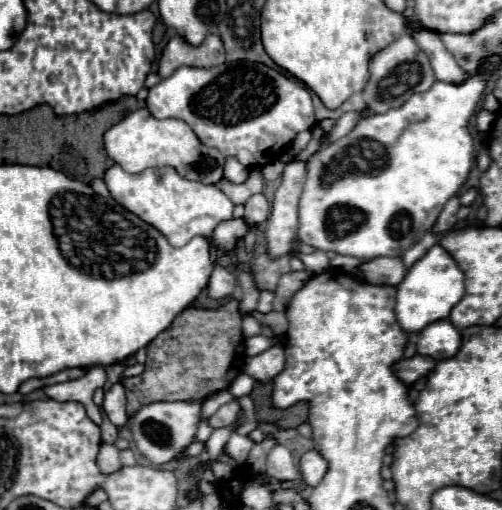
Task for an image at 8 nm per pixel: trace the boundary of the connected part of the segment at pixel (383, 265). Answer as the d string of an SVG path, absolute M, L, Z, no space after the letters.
M380 256L374 260L366 260L358 266L358 270L362 272L364 280L370 284L400 284L404 274L406 274L406 266L402 262L400 256Z

